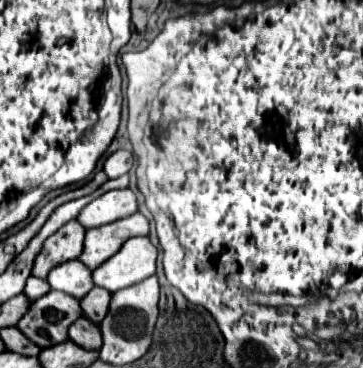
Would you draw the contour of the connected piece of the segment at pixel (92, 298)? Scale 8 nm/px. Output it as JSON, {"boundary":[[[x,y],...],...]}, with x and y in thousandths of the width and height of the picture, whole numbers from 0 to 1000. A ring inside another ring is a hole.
{"boundary":[[[256,783],[240,804],[229,804],[218,815],[223,826],[223,848],[229,848],[229,864],[240,864],[245,875],[256,880],[273,880],[289,853],[295,853],[295,837],[300,837],[300,815],[306,815],[306,799],[284,783]]]}

